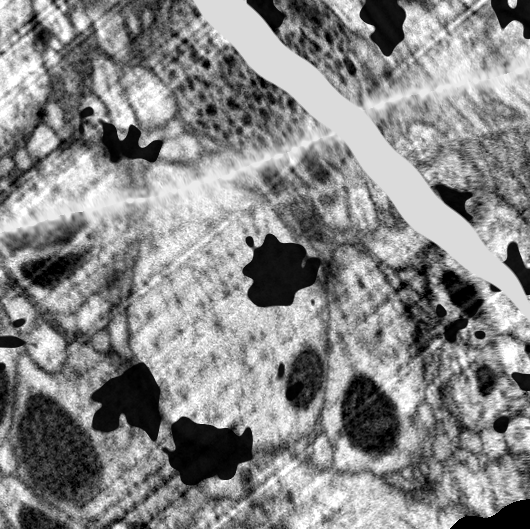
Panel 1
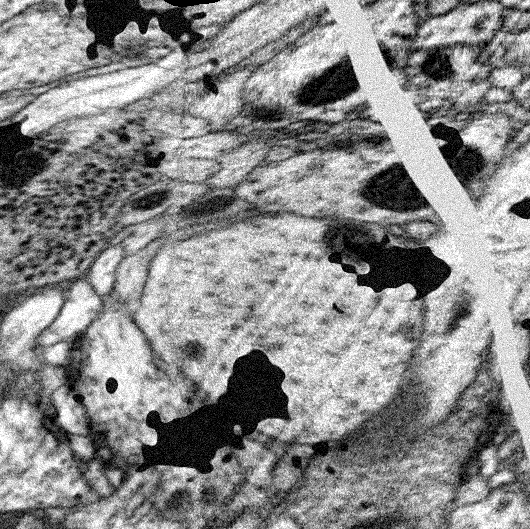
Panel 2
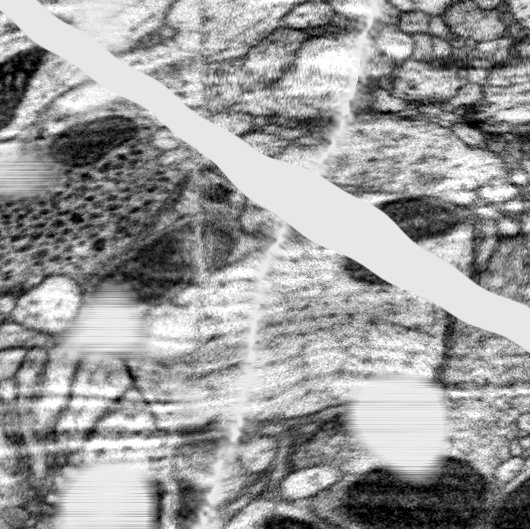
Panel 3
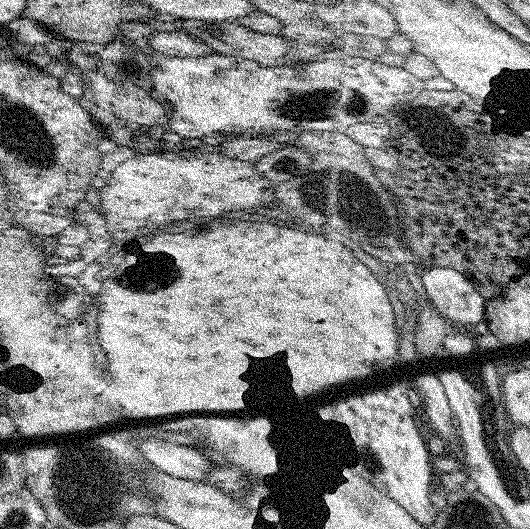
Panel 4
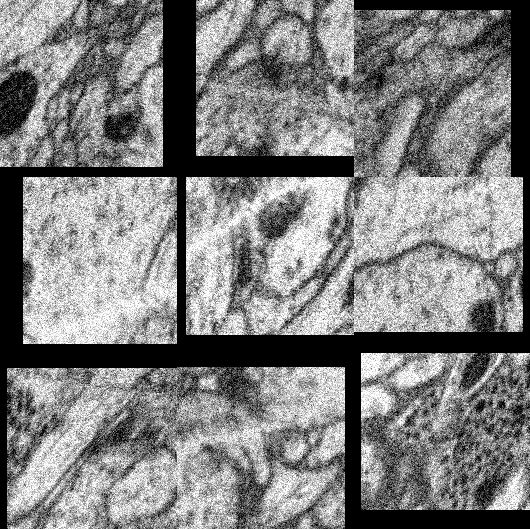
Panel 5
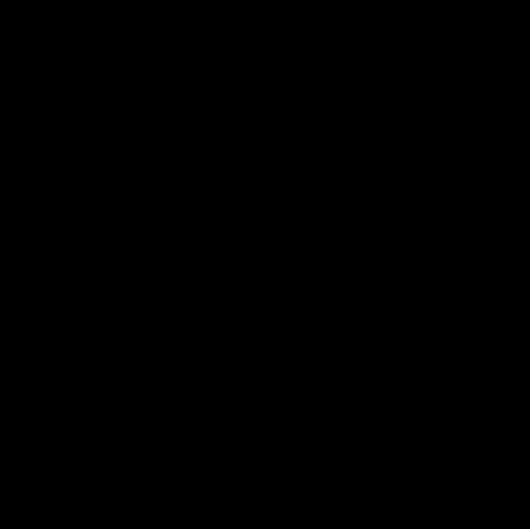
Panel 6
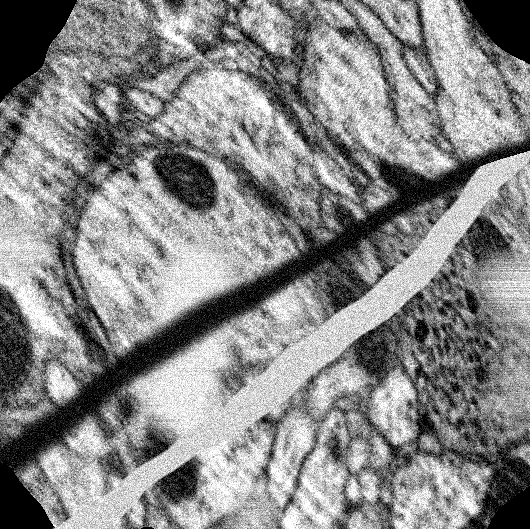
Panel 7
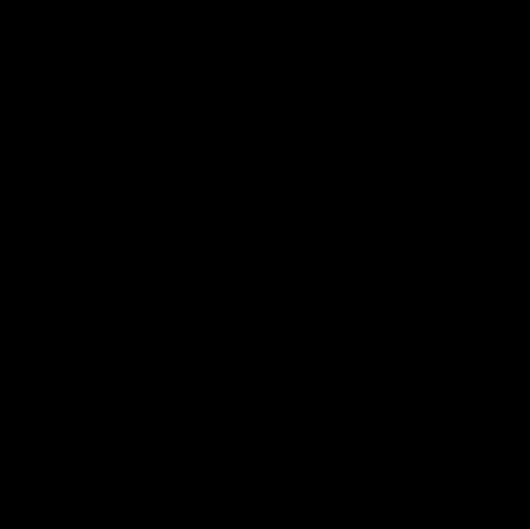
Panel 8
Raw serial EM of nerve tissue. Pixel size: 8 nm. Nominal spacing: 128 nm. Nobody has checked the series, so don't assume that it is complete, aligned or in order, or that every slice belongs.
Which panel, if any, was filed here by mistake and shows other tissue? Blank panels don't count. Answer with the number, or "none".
none

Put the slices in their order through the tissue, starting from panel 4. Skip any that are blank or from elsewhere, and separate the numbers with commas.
4, 7, 3, 1, 2, 5

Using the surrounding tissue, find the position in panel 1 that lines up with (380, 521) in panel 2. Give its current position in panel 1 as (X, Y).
(68, 445)

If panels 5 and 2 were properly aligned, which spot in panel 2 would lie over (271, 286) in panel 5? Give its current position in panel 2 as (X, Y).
(249, 97)

